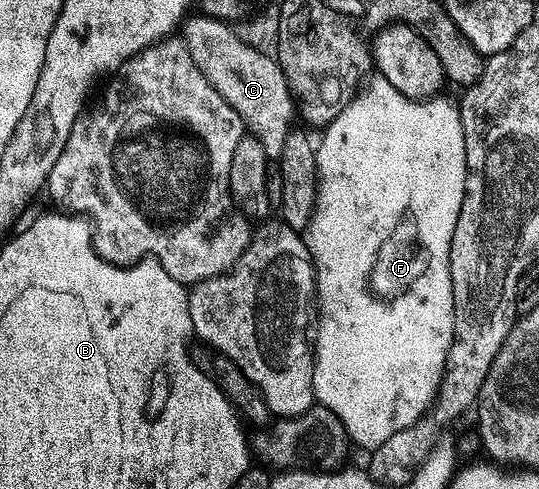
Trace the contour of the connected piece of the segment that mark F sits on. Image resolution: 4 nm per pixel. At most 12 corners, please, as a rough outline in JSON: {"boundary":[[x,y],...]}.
{"boundary":[[376,75],[316,145],[314,395],[365,451],[452,345],[453,102]]}

